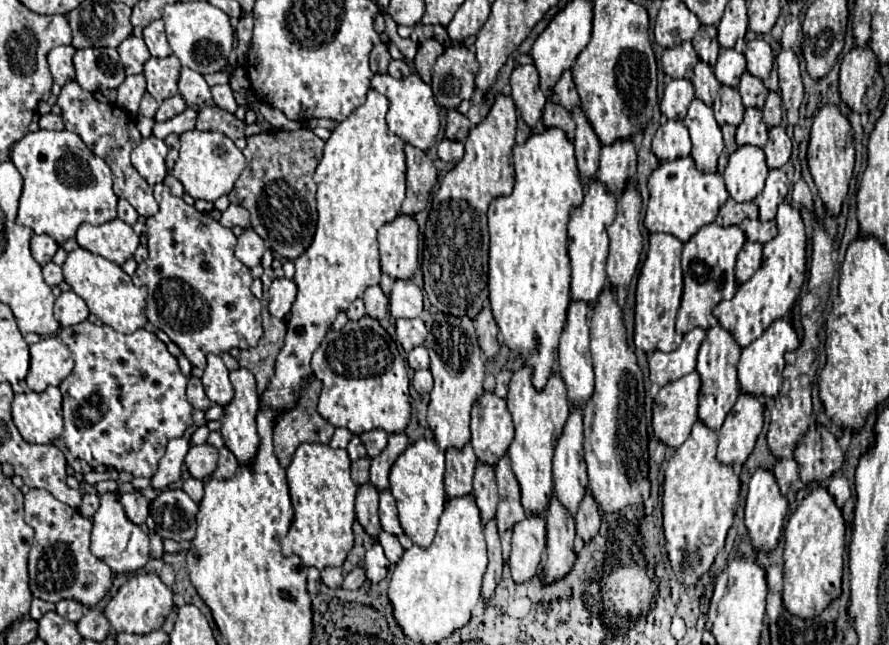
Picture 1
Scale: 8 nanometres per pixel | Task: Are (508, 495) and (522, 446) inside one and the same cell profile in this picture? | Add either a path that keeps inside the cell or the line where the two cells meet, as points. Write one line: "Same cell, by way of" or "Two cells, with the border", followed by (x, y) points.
Two cells, with the border (508, 454), (513, 473), (515, 474), (517, 481), (519, 482), (521, 505), (529, 515)

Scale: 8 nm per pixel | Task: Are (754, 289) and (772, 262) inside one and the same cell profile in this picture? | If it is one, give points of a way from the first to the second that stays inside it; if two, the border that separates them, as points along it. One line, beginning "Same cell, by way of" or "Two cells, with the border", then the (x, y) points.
Same cell, by way of (752, 287)

